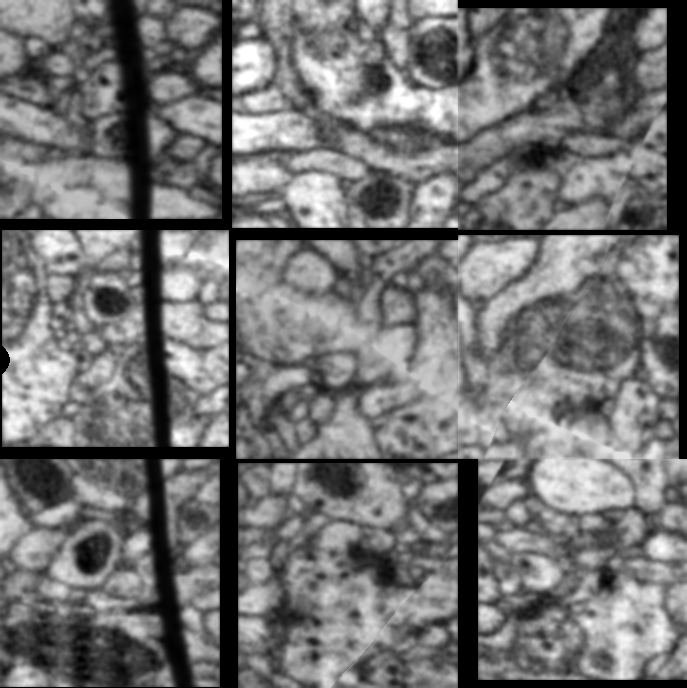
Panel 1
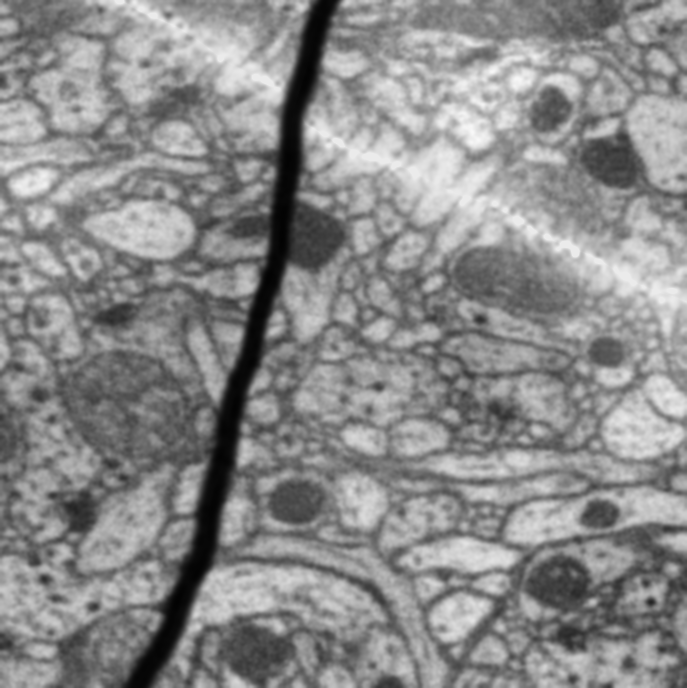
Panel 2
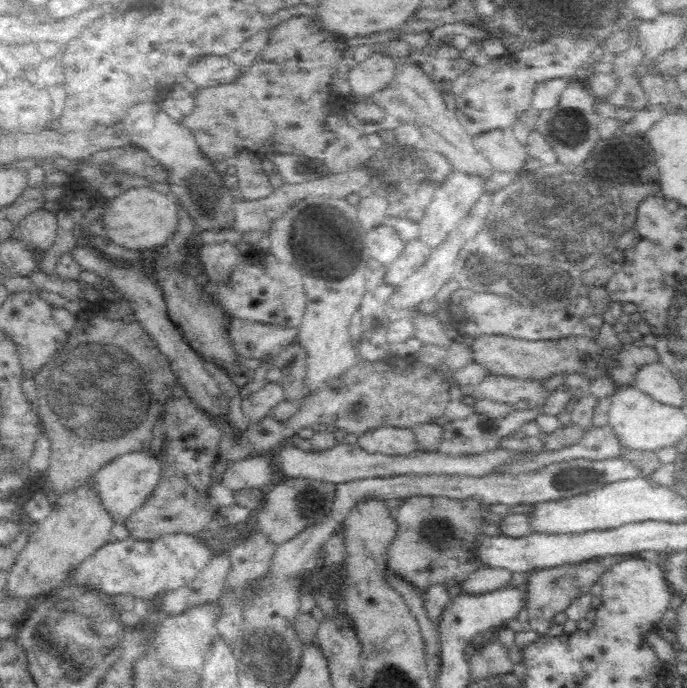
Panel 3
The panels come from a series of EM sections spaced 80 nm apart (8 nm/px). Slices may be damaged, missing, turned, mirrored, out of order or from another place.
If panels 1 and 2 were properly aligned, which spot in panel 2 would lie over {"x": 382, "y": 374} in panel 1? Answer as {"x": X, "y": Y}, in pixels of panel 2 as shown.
{"x": 281, "y": 344}

